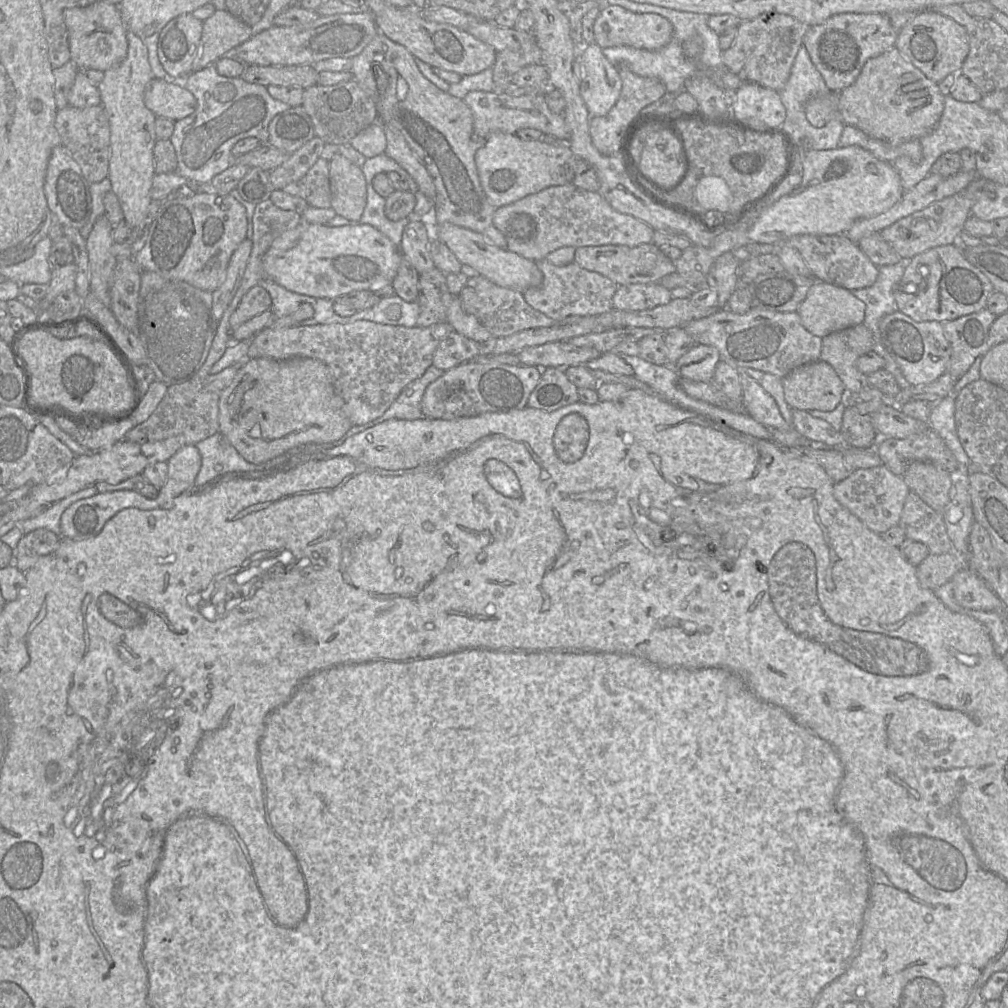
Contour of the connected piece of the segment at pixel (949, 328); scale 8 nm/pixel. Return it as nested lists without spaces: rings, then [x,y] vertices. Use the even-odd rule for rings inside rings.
[[[984,308],[942,323],[944,335],[951,346],[945,372],[958,380],[978,356],[983,356],[989,350],[989,329],[996,317]]]

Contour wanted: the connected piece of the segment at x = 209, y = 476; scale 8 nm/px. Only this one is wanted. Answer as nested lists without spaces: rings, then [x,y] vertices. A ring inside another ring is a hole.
[[[221,432],[195,444],[201,455],[201,468],[195,486],[204,486],[225,474],[247,474],[269,471],[244,459]]]

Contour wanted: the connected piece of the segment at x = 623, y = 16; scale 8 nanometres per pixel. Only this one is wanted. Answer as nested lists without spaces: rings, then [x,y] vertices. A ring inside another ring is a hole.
[[[619,5],[602,9],[594,22],[595,42],[602,48],[630,46],[645,50],[659,50],[673,38],[673,26],[666,18],[652,13],[633,13]]]

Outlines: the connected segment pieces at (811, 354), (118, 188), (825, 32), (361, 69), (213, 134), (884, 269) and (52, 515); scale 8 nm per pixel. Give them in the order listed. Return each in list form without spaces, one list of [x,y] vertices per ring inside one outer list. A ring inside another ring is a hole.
[[[752,307],[744,314],[737,314],[725,308],[682,327],[694,342],[717,348],[721,360],[732,366],[753,368],[781,378],[795,368],[819,360],[822,351],[822,338],[803,326],[797,311],[777,312]]]
[[[127,30],[126,37],[126,57],[118,65],[104,72],[97,88],[110,126],[111,156],[108,177],[112,191],[120,202],[124,221],[133,228],[139,228],[152,201],[150,190],[155,175],[153,150],[157,140],[157,116],[144,103],[145,89],[155,76],[148,60],[146,44],[131,31]]]
[[[841,13],[824,23],[809,27],[803,38],[812,63],[830,91],[840,92],[859,76],[867,60],[895,47],[896,31],[887,15],[880,13]]]
[[[378,31],[376,36],[367,44],[367,46],[358,55],[354,56],[351,59],[352,59],[353,79],[355,79],[356,82],[359,84],[359,86],[374,100],[376,105],[376,110],[378,113],[378,118],[380,118],[384,123],[389,125],[391,128],[394,128],[395,130],[399,131],[403,135],[404,139],[406,140],[407,144],[409,145],[413,153],[416,155],[419,161],[425,166],[429,174],[432,176],[435,183],[435,187],[436,187],[436,195],[433,201],[433,210],[432,210],[433,222],[435,219],[437,222],[450,222],[455,225],[473,230],[475,232],[482,234],[487,240],[487,242],[490,242],[491,244],[501,248],[507,248],[506,246],[507,242],[506,242],[505,236],[493,224],[493,214],[496,208],[489,203],[480,182],[478,170],[475,163],[475,154],[476,154],[476,151],[482,146],[483,141],[480,140],[474,133],[473,114],[469,106],[464,102],[463,99],[452,96],[448,92],[442,91],[436,85],[434,85],[431,81],[429,81],[421,73],[421,71],[419,70],[415,62],[414,56],[407,50],[407,48],[389,39],[380,31]],[[375,65],[378,68],[380,68],[384,73],[386,73],[386,75],[388,76],[387,87],[385,88],[384,91],[378,90],[377,82],[376,82]]]
[[[215,64],[173,81],[185,86],[197,101],[196,110],[191,115],[175,122],[169,138],[176,152],[176,172],[199,184],[209,184],[215,175],[233,163],[232,148],[239,140],[255,137],[261,143],[268,142],[271,120],[291,107],[273,98],[265,86],[248,83],[241,77],[220,75]]]
[[[901,259],[896,264],[880,266],[873,285],[851,290],[855,297],[866,304],[863,323],[872,334],[882,317],[899,310],[894,290],[905,271],[906,263]]]
[[[91,484],[90,486],[83,488],[50,505],[40,515],[20,522],[17,527],[22,531],[23,534],[27,534],[39,528],[44,528],[54,532],[59,536],[60,519],[62,513],[74,502],[84,498],[89,498],[97,493],[98,491],[95,484]]]

